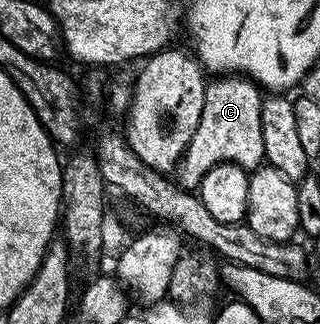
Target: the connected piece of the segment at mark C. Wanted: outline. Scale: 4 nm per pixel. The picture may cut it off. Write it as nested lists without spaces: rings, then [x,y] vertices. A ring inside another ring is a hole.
[[[222,74],[206,85],[204,110],[200,110],[200,126],[192,134],[192,142],[184,150],[176,169],[178,187],[197,190],[204,174],[217,164],[231,163],[247,170],[263,167],[264,129],[260,127],[263,93],[253,80],[237,74]]]

